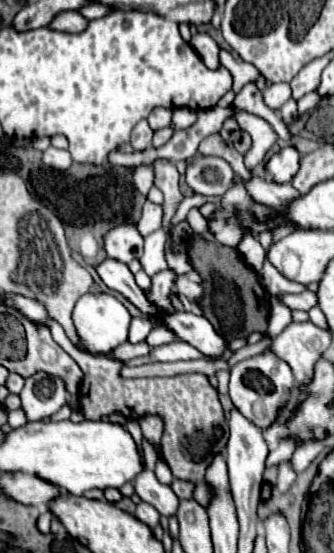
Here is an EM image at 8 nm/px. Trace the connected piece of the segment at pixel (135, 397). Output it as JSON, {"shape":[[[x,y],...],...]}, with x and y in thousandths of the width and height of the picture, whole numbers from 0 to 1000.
{"shape":[[[156,579],[156,611],[234,655],[251,673],[240,702],[246,745],[263,759],[299,759],[329,745],[365,745],[389,756],[425,756],[443,749],[473,749],[491,759],[485,817],[515,846],[515,857],[545,868],[599,872],[617,850],[617,821],[641,814],[647,799],[683,781],[671,745],[653,727],[647,705],[629,698],[611,676],[545,676],[515,684],[365,684],[359,655],[317,644],[269,644],[240,637],[198,608],[192,593]]]}

